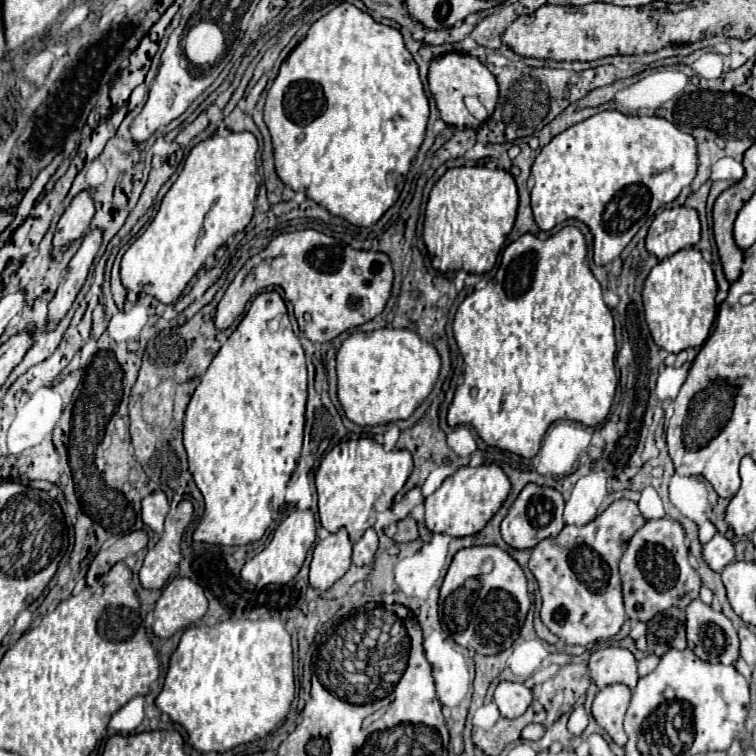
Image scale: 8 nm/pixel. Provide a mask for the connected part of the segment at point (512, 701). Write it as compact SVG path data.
M499 682L493 700L503 718L517 718L527 710L533 696L531 690L521 682Z

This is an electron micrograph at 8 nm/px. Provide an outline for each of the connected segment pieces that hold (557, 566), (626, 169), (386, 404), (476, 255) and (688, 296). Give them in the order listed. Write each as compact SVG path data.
M617 500L585 526L565 526L559 536L547 538L533 548L529 570L537 578L543 598L543 624L567 644L587 646L615 636L625 622L621 580L617 564L627 540L645 524L631 500Z
M605 110L557 134L539 152L531 166L531 176L535 178L531 208L541 230L551 230L567 218L585 222L593 234L593 260L597 266L605 266L623 252L657 208L673 202L679 192L693 182L695 172L697 146L691 134L677 130L669 120L659 116L625 116L617 110Z
M407 328L353 332L337 350L337 396L353 424L375 426L405 420L429 396L439 370L437 350Z
M481 166L449 168L435 182L425 208L423 242L427 246L431 266L439 272L489 272L513 228L517 204L517 186L509 172Z
M683 248L661 260L649 272L643 286L645 320L655 344L671 354L701 346L707 340L715 318L715 294L717 282L713 270L697 248Z

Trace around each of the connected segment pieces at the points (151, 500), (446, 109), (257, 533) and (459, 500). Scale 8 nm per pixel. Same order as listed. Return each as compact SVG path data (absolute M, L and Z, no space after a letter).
M153 492L141 502L141 518L153 532L163 532L163 520L167 510L169 502L163 492Z
M449 52L449 54L439 56L437 60L431 62L431 66L429 66L429 90L437 102L441 118L455 128L461 128L461 126L477 128L479 126L479 122L465 108L463 96L477 96L479 102L487 108L487 112L493 114L495 104L497 104L497 94L499 94L495 76L489 72L489 68L485 64L481 64L477 58L463 54L463 52Z
M271 290L259 294L235 332L221 346L191 402L185 410L183 446L187 450L189 470L205 498L205 514L193 532L195 542L209 544L249 544L257 542L273 522L275 502L283 502L285 486L297 466L307 400L307 364L299 338L293 334L285 302Z
M483 464L477 468L461 466L453 476L445 478L441 488L425 498L425 526L431 532L447 532L455 538L477 534L501 508L509 490L509 478L497 464Z

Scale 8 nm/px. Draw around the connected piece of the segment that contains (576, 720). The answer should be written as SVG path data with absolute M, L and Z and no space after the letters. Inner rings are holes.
M583 706L575 707L569 717L567 728L572 734L581 734L588 725L588 715Z

